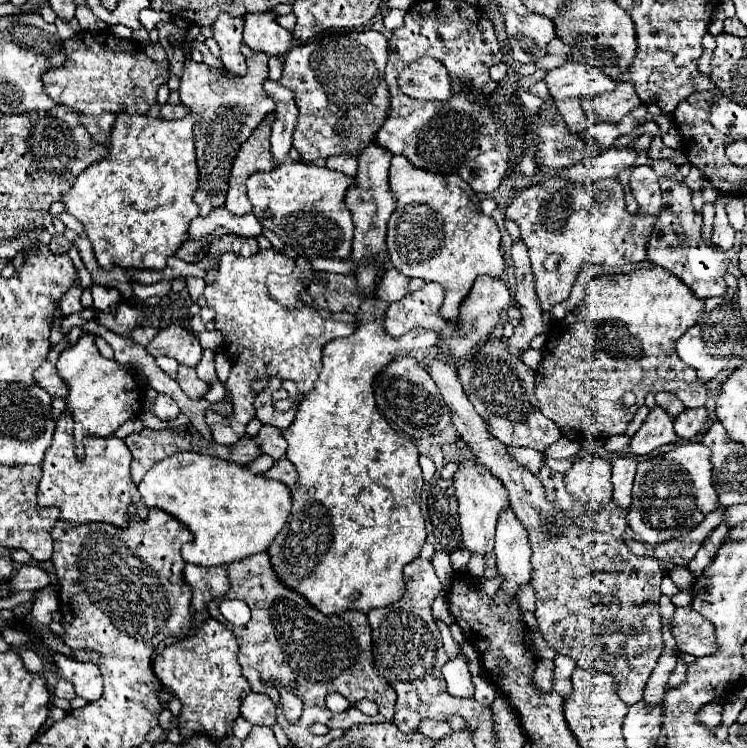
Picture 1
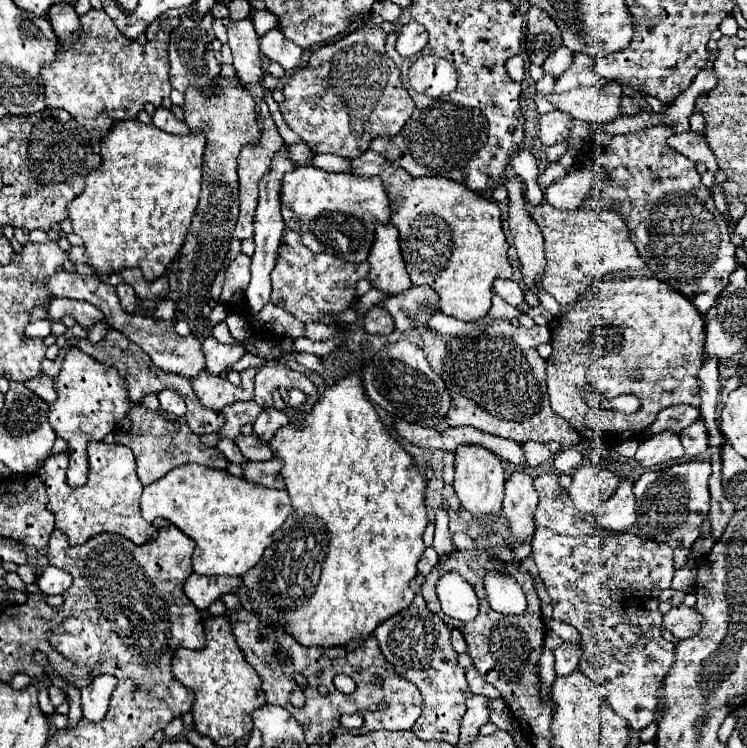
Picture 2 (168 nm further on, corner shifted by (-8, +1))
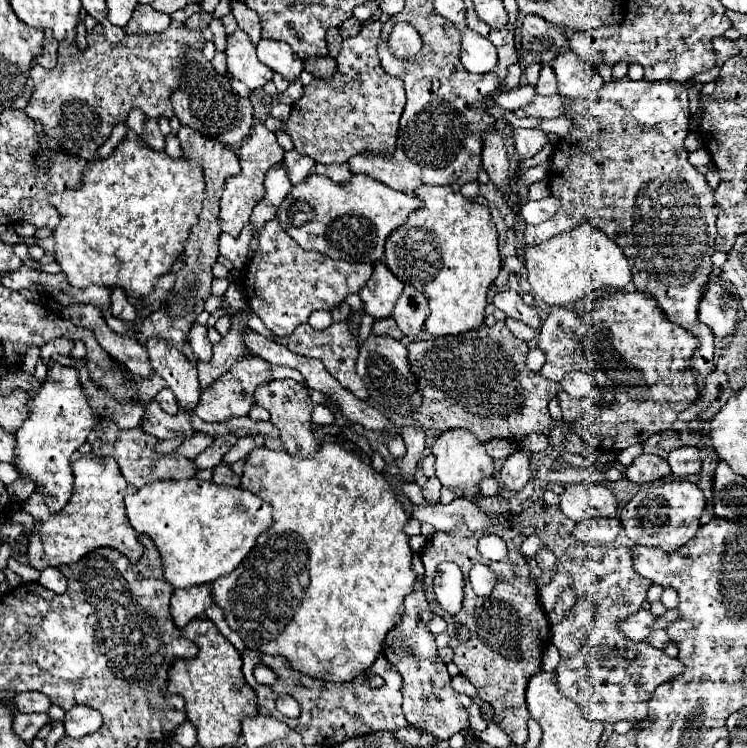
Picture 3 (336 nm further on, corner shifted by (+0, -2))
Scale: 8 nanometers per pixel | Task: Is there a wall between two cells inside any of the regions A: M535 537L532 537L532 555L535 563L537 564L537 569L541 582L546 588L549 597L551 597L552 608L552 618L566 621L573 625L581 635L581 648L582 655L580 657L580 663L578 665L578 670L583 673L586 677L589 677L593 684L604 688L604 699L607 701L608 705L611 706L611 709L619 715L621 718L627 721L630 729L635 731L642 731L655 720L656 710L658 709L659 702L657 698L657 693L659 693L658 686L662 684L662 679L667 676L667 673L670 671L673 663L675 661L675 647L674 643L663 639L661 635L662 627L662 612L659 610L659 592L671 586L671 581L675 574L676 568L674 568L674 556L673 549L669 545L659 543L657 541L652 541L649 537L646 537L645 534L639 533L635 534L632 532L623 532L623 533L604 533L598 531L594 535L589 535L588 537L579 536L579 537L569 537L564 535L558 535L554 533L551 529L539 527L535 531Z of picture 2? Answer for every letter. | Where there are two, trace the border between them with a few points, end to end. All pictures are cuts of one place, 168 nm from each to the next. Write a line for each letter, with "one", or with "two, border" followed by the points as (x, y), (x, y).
A: one

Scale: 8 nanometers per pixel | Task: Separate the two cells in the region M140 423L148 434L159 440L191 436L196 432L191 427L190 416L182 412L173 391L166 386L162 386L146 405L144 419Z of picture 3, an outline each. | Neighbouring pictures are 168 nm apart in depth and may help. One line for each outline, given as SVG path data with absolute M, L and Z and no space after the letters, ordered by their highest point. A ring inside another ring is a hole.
M162 386L161 390L157 392L154 397L154 400L157 402L157 405L161 408L162 412L166 412L171 416L176 416L181 410L175 395L173 395L173 391L166 386Z
M154 399L149 402L149 405L146 405L144 419L140 423L148 434L152 434L159 440L172 439L176 436L191 436L196 432L191 427L189 415L186 415L182 410L176 416L162 412Z

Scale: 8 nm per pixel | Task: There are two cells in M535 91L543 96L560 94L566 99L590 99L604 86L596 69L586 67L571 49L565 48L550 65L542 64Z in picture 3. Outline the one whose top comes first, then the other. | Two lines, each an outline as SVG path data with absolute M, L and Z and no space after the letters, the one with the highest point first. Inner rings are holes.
M565 48L551 63L558 94L566 99L590 99L604 86L596 69L586 67L571 49Z
M542 64L538 80L534 87L537 94L543 96L558 94L556 74L551 64Z

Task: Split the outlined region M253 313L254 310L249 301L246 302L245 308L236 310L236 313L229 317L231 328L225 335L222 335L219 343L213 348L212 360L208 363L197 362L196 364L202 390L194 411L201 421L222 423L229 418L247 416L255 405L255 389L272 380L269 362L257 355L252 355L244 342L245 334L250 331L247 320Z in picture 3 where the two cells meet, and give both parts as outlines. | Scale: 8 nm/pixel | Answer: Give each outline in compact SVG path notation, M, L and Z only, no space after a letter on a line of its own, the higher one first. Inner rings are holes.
M249 301L246 302L245 308L236 310L236 313L229 317L231 328L225 335L222 335L219 343L213 348L212 360L208 363L197 362L198 380L201 389L210 386L222 374L229 371L236 362L250 357L251 351L244 342L244 336L250 331L247 320L253 313L254 310Z
M251 354L250 357L236 362L229 371L222 374L210 386L201 390L200 398L194 409L195 415L207 423L222 423L229 418L247 416L252 406L255 405L255 389L259 385L271 382L271 380L269 362Z

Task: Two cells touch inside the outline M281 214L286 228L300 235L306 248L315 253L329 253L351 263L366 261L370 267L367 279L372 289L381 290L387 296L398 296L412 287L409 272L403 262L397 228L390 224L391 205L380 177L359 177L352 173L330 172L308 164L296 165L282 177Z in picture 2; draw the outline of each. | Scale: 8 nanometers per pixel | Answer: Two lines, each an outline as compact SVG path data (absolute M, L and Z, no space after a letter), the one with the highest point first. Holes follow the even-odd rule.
M308 164L296 165L282 177L281 214L286 228L300 235L306 248L315 253L329 253L351 263L362 263L369 258L375 241L376 224L390 224L391 205L380 177L359 177L352 173L330 172Z
M376 224L375 241L371 246L369 258L366 260L370 269L367 279L371 282L372 289L381 290L387 296L398 296L412 287L409 272L403 262L397 228L392 224Z

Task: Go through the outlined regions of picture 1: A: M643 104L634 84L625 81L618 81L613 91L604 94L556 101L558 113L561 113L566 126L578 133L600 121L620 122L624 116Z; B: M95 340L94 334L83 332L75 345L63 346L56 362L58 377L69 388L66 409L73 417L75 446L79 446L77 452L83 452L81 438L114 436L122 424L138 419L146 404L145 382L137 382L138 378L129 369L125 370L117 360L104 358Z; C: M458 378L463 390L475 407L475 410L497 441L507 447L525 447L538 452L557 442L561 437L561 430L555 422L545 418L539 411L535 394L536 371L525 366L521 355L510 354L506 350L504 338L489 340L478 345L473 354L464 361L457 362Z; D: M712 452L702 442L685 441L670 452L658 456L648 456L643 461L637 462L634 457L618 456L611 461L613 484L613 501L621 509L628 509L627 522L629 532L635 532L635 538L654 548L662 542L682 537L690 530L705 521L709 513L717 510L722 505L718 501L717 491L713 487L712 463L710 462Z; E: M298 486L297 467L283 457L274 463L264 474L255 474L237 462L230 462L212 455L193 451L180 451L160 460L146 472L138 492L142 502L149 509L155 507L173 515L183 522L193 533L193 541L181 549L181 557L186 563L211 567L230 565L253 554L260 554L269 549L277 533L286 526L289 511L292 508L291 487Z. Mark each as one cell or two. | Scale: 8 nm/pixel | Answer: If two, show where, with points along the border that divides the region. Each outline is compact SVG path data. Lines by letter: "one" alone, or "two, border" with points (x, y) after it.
A: two, border (582, 99), (581, 107), (596, 122)
B: one
C: one
D: two, border (638, 462), (631, 489), (631, 503), (628, 508)
E: two, border (263, 475), (274, 480), (280, 480), (290, 487)

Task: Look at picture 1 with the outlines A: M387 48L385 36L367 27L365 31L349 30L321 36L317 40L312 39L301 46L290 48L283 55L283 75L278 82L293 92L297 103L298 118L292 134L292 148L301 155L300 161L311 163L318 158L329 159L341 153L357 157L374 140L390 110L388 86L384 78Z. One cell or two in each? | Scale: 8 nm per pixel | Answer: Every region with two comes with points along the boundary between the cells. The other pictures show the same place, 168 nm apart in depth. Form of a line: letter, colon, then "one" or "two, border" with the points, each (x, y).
A: one

